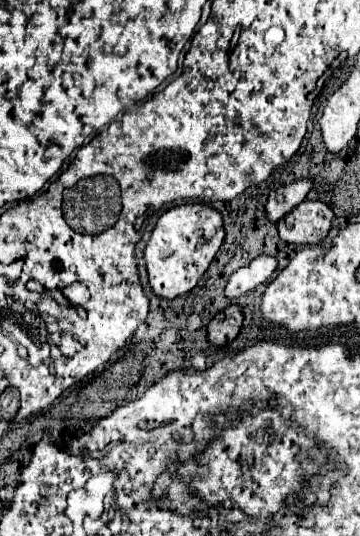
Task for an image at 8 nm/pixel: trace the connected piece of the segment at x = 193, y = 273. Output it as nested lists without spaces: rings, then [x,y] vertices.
[[[183,204],[167,210],[159,218],[151,234],[151,240],[147,242],[145,248],[149,284],[153,292],[169,300],[189,292],[209,268],[213,256],[223,244],[223,238],[225,238],[223,218],[215,208],[203,204]]]

